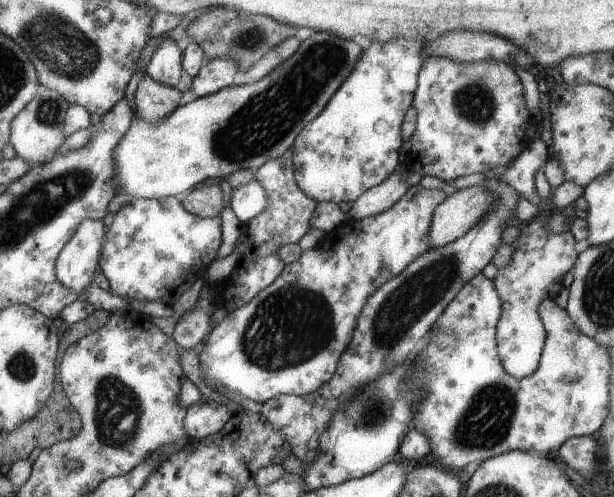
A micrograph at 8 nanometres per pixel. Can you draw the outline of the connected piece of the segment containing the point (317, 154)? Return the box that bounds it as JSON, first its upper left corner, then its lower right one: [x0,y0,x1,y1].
[291,36,426,204]

